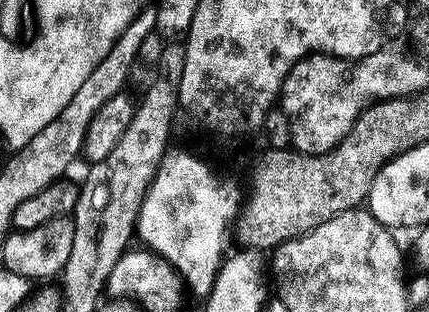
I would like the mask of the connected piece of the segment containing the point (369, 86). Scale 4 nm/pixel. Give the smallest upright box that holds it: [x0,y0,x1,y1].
[281,54,385,156]

